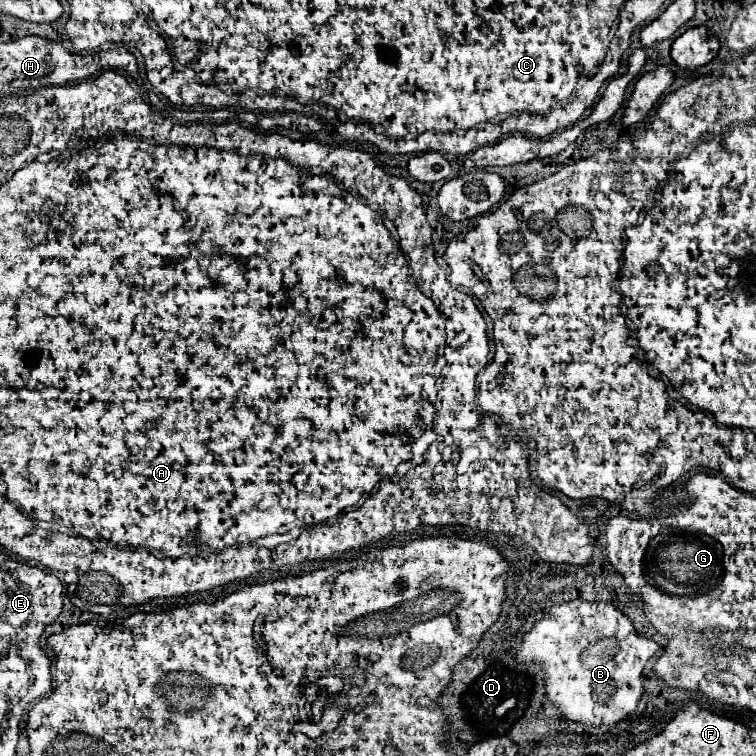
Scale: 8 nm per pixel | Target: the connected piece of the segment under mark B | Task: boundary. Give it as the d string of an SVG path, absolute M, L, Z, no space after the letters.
M582 599L552 607L534 629L524 637L524 643L515 655L517 663L538 663L546 677L546 697L564 713L568 721L582 725L616 725L636 709L642 697L642 671L646 661L660 649L652 639L642 637L632 621L608 603L588 603Z

